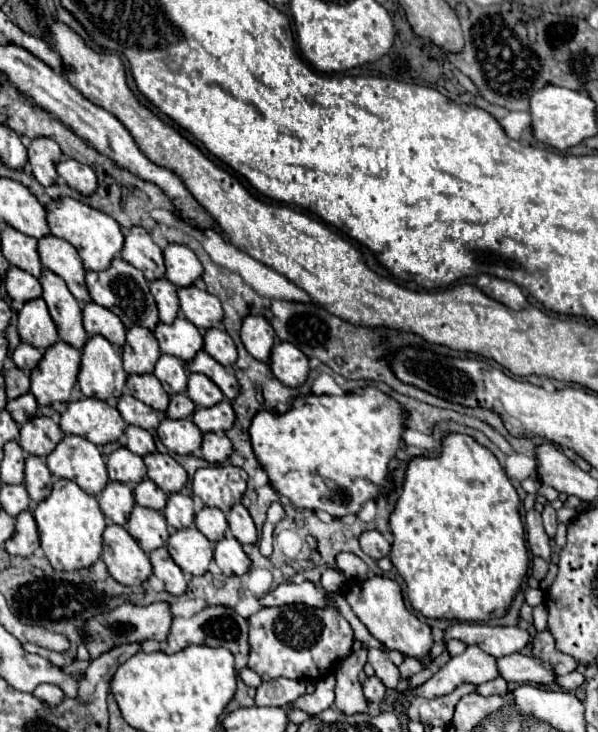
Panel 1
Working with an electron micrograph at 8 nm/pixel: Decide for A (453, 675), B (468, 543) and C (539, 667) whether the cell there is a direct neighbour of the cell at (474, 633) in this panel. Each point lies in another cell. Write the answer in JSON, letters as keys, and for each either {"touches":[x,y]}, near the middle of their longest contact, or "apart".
{"A":{"touches":[482,650]},"B":{"touches":[468,621]},"C":{"touches":[508,654]}}

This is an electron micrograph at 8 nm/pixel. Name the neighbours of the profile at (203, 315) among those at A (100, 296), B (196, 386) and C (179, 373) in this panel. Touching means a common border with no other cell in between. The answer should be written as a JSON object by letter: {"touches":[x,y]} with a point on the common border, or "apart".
{"A":"apart","B":"apart","C":"apart"}

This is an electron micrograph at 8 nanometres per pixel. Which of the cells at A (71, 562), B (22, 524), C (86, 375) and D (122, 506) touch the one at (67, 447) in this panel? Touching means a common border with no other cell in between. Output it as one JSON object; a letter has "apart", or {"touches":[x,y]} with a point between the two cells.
{"A":{"touches":[76,484]},"B":"apart","C":"apart","D":{"touches":[103,488]}}

